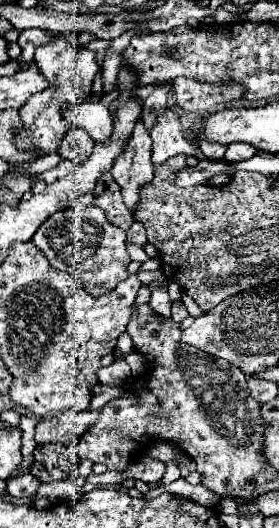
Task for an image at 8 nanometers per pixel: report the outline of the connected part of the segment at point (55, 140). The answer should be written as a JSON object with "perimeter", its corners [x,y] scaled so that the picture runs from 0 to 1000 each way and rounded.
{"perimeter":[[[272,63],[244,70],[215,70],[208,78],[165,85],[165,89],[136,89],[129,104],[122,104],[122,119],[143,127],[151,142],[179,153],[179,165],[158,169],[151,176],[122,176],[93,199],[79,199],[72,206],[72,222],[86,233],[86,248],[79,256],[57,263],[72,282],[136,282],[158,294],[186,290],[208,282],[237,244],[251,244],[251,233],[222,222],[215,203],[237,195],[280,195],[280,188],[308,188],[315,172],[330,165],[330,150],[351,138],[351,119],[344,119],[344,100],[308,97],[301,89],[258,89],[258,81],[272,78]]]}

